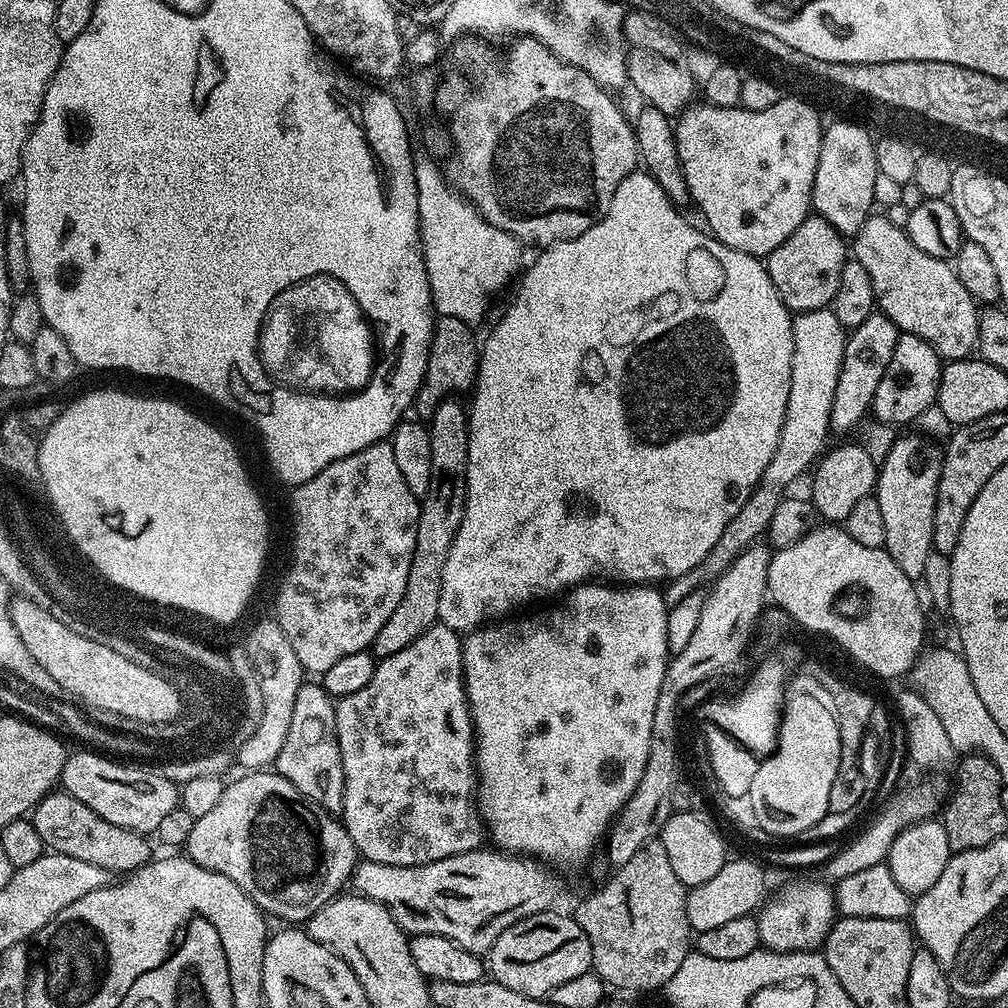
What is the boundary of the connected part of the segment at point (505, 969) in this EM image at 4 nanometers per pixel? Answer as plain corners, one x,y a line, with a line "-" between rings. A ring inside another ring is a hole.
556,911
527,916
514,922
510,930
502,930
502,934
498,934
498,942
494,942
486,954
486,968
491,979
502,982
502,986
518,994
526,994
526,998
542,1000
551,997
562,982
570,982
570,978
578,978
578,974
590,971
592,951
586,930
582,930
571,915
563,916

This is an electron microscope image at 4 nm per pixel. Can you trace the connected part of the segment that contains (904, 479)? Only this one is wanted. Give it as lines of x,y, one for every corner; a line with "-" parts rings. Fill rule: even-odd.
927,435
908,436
905,440
897,439
891,450
886,453
878,464
878,475
874,495
878,507
882,510
882,519
886,525
886,542
883,549
898,562
898,570
906,574
913,582
919,581
926,569
926,558
932,553
932,539
934,538
934,506
936,505
936,487
938,478
942,474
944,453
941,445

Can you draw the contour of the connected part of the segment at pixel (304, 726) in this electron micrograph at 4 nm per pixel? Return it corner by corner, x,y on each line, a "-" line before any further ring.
306,682
298,690
298,698
294,698
294,718
290,718
290,730
286,734
286,742
282,742
282,750
278,754
274,768
308,800
322,806
327,812
343,813
344,775
342,774
342,750
338,750
336,733
336,706
323,683

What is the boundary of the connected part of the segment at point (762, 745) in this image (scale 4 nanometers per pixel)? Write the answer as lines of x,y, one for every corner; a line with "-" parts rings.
789,642
781,643
779,648
777,656
757,666
756,673
737,696
729,700
704,700
702,704
716,724
724,724
728,732
736,732
736,737
740,737
749,751
760,758
770,756
776,748
776,704
780,704
780,680
784,680
783,668
793,665
799,651
798,646

